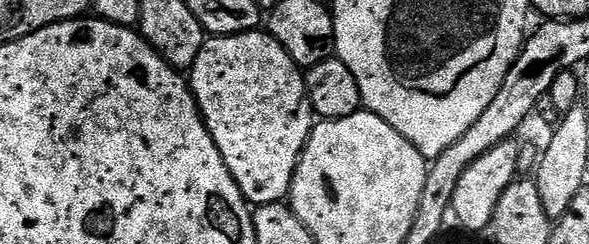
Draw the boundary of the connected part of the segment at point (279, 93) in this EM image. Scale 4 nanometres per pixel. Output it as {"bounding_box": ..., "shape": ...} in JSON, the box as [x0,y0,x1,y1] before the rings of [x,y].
{"bounding_box":[189,30,313,205],"shape":[[[263,30],[236,36],[211,36],[204,39],[197,62],[189,69],[189,87],[203,116],[205,126],[229,166],[248,205],[277,204],[288,199],[299,156],[311,137],[313,113],[307,101],[304,73],[285,50]]]}

